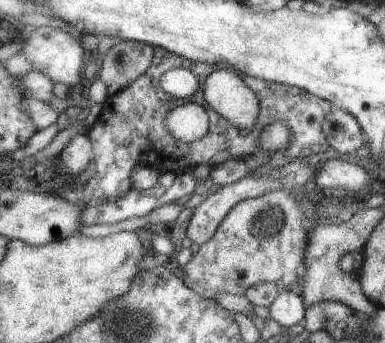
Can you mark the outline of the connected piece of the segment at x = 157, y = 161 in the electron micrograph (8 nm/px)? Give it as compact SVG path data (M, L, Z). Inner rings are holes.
M154 47L151 63L145 73L142 73L141 77L137 77L133 83L129 83L125 89L117 91L115 95L106 96L97 120L92 123L85 134L86 138L91 141L92 155L96 165L91 179L75 189L61 187L55 193L68 202L87 206L98 201L123 197L130 189L129 175L139 165L149 165L158 172L173 171L177 175L187 169L193 170L199 163L203 163L203 165L207 163L209 167L214 168L229 159L253 155L255 149L259 149L257 139L215 139L213 141L211 137L215 137L215 123L208 123L205 135L191 143L185 144L183 141L177 141L173 135L167 133L163 119L169 113L170 108L174 106L175 97L167 95L161 89L160 77L170 68L191 68L194 65L195 63L190 63L189 60L173 55L165 49ZM207 141L211 141L209 145L215 147L215 151L205 147Z

